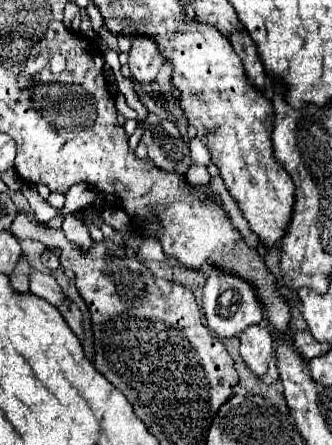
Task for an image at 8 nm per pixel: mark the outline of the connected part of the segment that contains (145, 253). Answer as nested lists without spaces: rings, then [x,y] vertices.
[[[144,239],[144,241],[140,243],[138,259],[140,259],[140,261],[160,261],[160,263],[168,261],[168,257],[164,255],[160,243],[154,241],[154,239]]]

